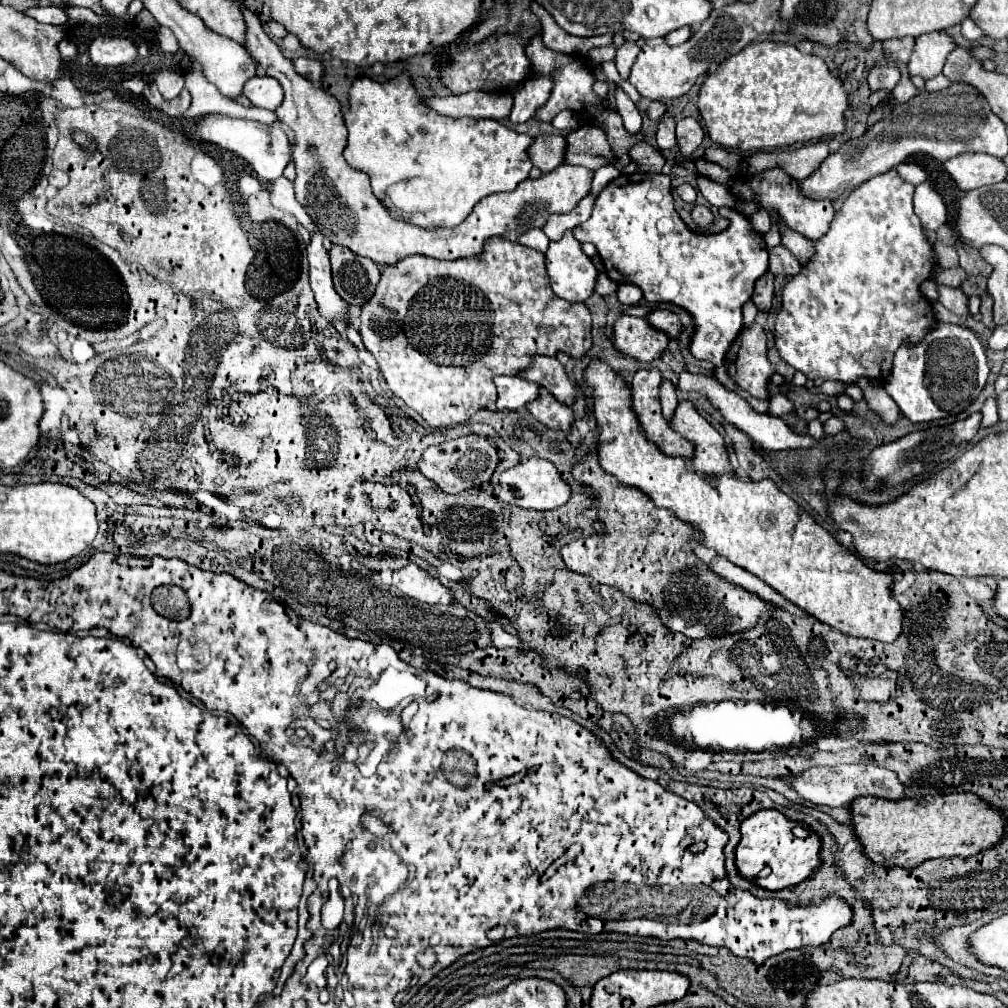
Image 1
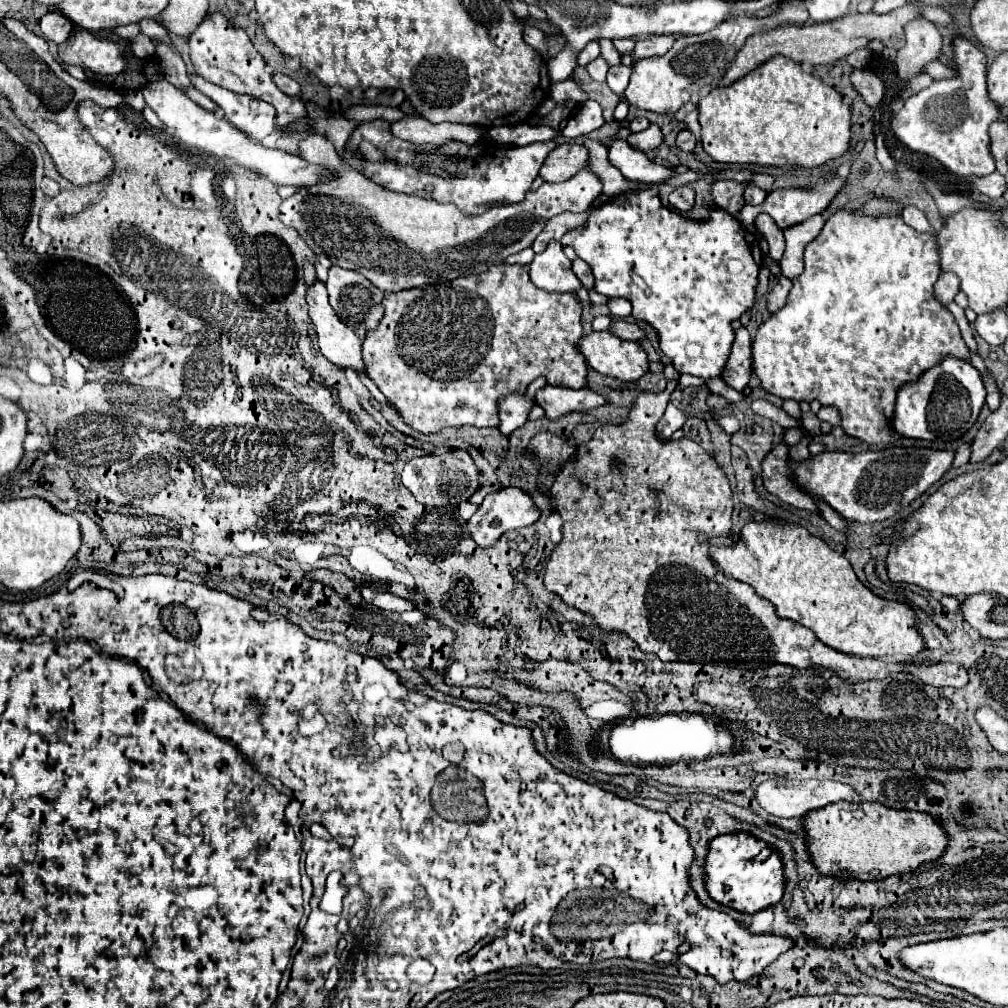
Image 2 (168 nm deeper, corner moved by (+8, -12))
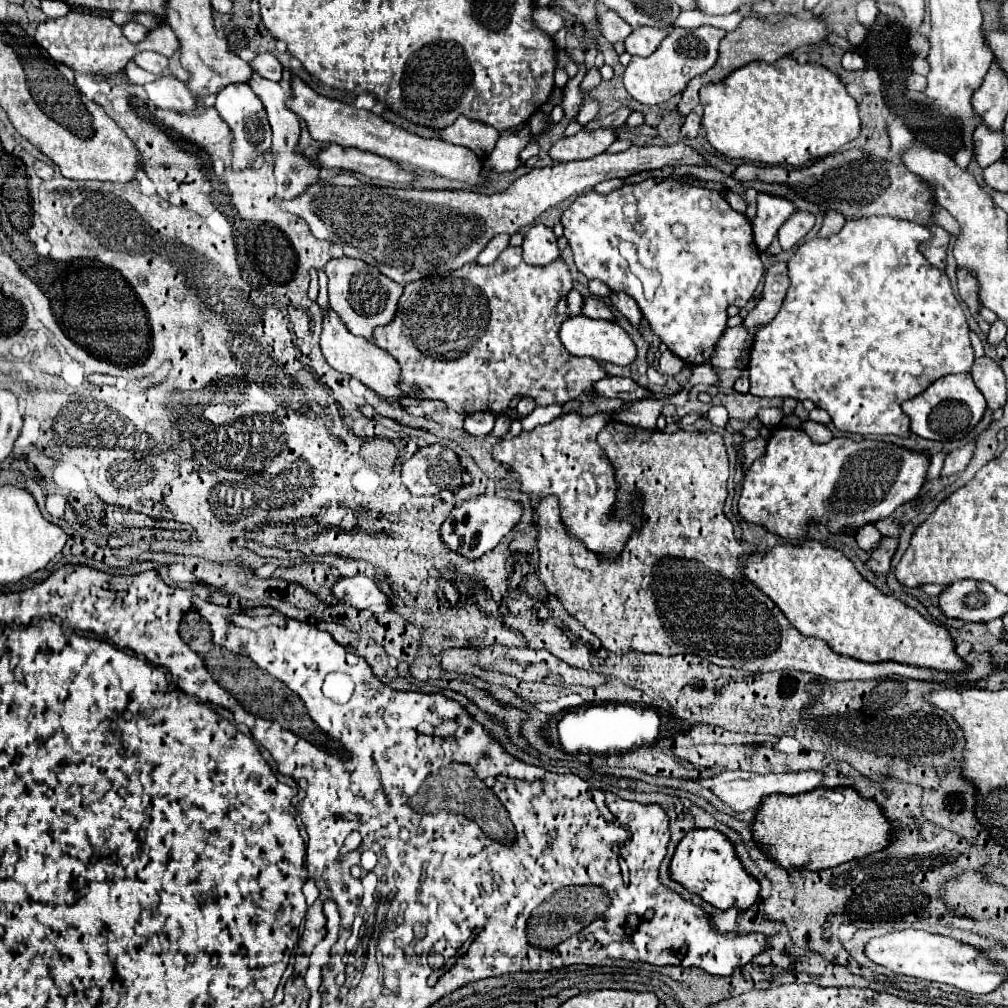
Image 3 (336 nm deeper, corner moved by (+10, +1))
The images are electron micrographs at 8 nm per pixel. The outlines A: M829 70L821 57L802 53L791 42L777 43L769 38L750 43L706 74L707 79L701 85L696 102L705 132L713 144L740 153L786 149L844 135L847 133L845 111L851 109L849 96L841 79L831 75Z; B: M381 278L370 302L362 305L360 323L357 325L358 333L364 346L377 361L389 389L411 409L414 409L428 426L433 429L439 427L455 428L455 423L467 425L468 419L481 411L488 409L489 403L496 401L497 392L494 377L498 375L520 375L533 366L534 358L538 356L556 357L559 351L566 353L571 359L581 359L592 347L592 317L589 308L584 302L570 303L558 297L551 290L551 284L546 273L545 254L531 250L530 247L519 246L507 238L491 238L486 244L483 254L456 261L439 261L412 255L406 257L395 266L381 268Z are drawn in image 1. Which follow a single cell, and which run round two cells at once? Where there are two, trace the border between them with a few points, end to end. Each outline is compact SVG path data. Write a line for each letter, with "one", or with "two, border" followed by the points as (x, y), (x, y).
A: one
B: one

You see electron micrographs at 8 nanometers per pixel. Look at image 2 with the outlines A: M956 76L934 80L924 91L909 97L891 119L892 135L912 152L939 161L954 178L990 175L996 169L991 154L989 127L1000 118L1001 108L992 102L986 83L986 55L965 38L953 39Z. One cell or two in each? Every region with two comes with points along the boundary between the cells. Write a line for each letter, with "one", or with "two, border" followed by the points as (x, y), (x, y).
A: one

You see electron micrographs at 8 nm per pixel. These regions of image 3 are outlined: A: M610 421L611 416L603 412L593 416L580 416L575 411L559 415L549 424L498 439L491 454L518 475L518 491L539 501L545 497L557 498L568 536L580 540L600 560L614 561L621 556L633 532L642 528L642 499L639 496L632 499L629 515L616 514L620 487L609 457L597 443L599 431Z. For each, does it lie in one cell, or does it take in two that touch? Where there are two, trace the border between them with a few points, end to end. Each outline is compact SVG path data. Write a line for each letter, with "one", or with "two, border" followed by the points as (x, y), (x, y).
A: one

